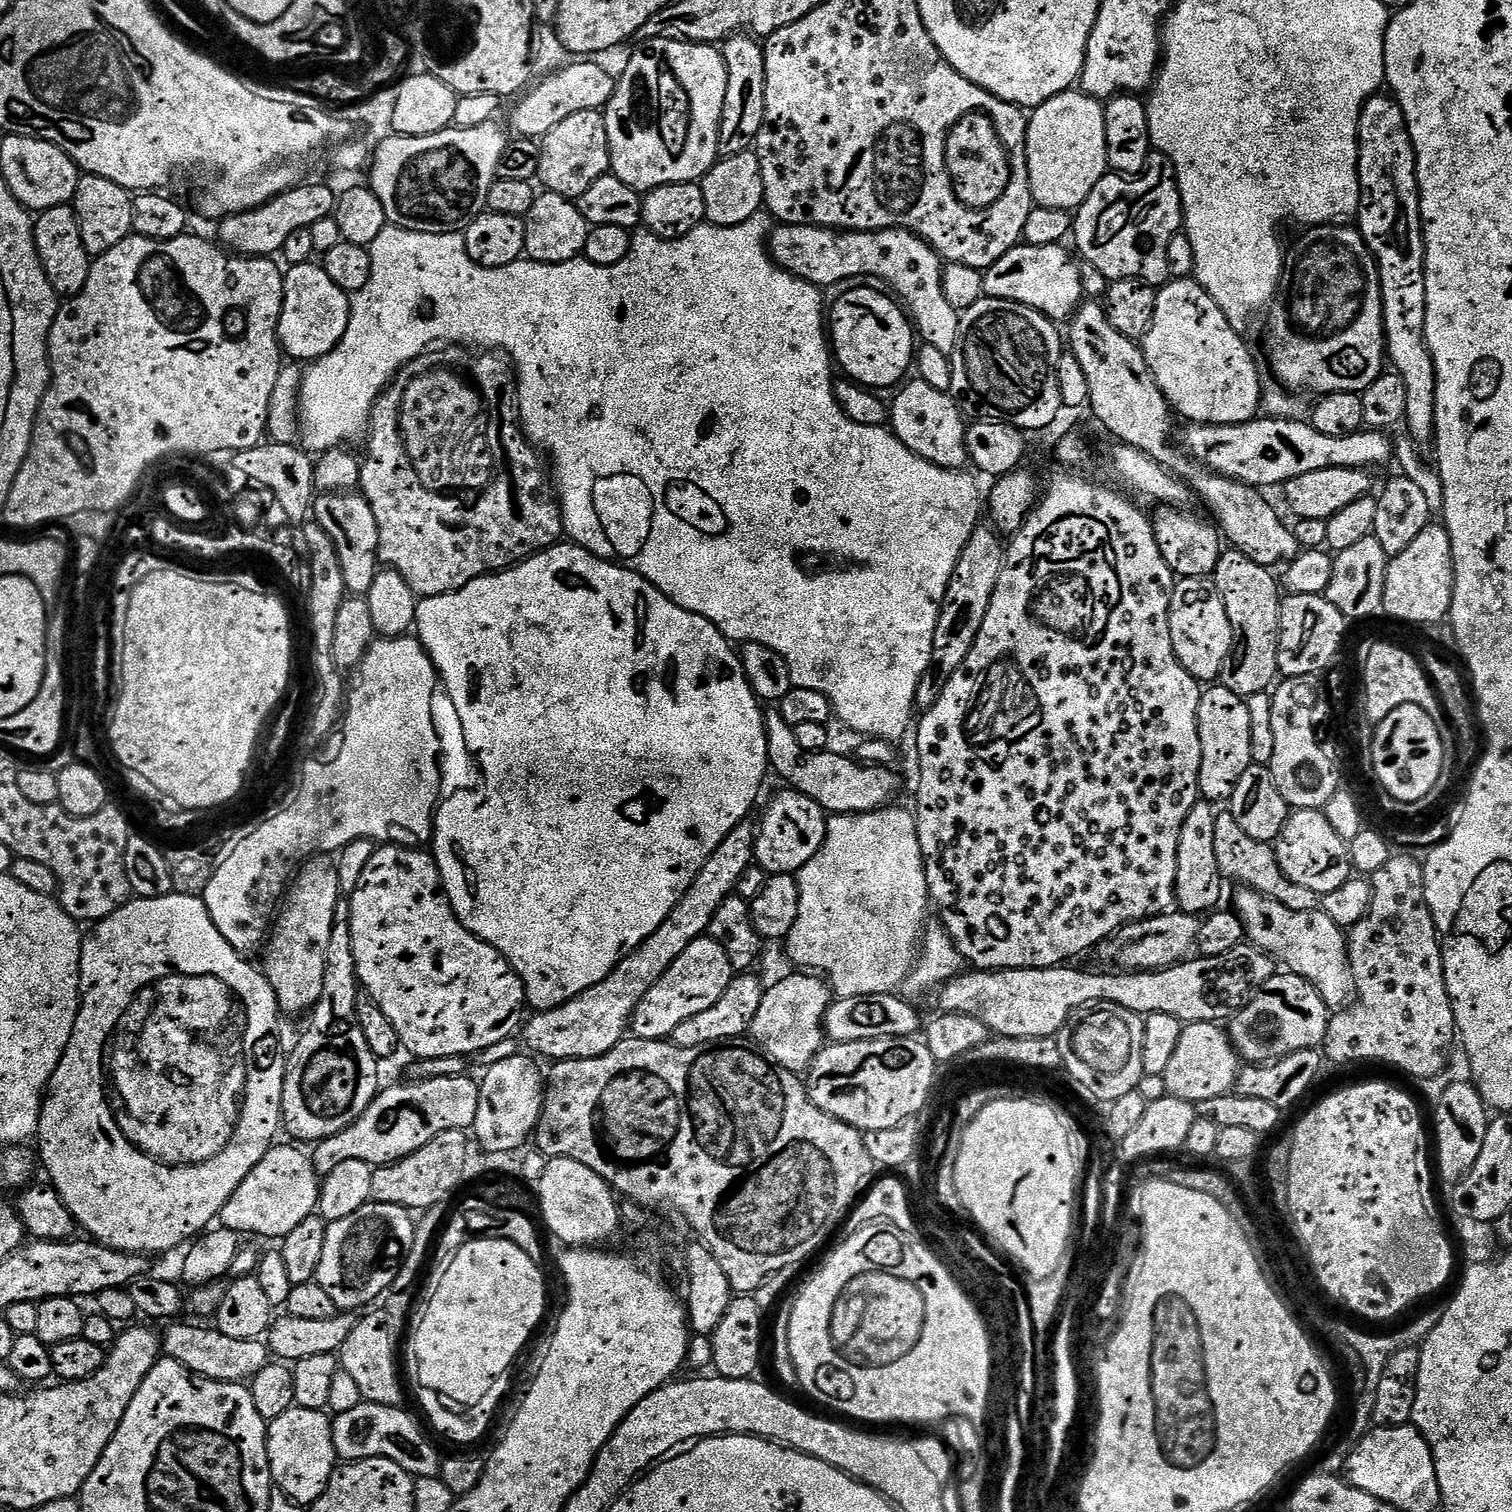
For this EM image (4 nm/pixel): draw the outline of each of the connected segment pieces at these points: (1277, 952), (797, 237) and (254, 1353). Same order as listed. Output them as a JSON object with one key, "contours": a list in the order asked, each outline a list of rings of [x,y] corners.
{"contours":[[[[1243,886],[1237,887],[1234,911],[1244,924],[1247,943],[1260,949],[1273,960],[1284,964],[1293,976],[1300,976],[1320,997],[1326,1001],[1329,1009],[1340,1010],[1349,1003],[1354,992],[1352,967],[1348,964],[1348,938],[1345,929],[1340,928],[1322,910],[1299,912],[1274,902],[1260,892]]],[[[780,224],[773,227],[768,238],[768,250],[779,268],[824,290],[828,290],[831,284],[840,284],[855,276],[877,276],[885,280],[910,313],[915,331],[923,343],[949,354],[957,351],[960,313],[950,306],[942,288],[945,261],[932,245],[915,232],[909,232],[907,228],[846,232],[822,228],[819,224]]],[[[169,1323],[169,1328],[162,1332],[162,1352],[167,1359],[177,1360],[194,1374],[211,1380],[248,1382],[270,1363],[268,1346],[263,1339],[226,1338],[214,1326],[199,1328],[196,1324],[180,1323]]]]}

